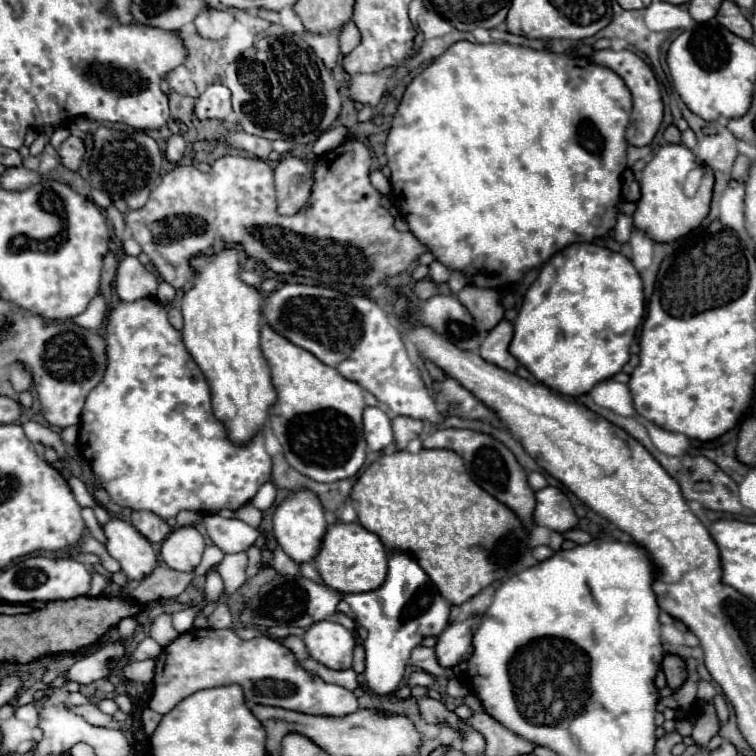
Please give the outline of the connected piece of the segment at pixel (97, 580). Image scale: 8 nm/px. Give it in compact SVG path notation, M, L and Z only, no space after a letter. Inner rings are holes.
M94 572L92 574L92 590L90 590L90 596L100 596L104 592L106 584L108 584L108 578L102 576L102 574L98 574L98 572Z

